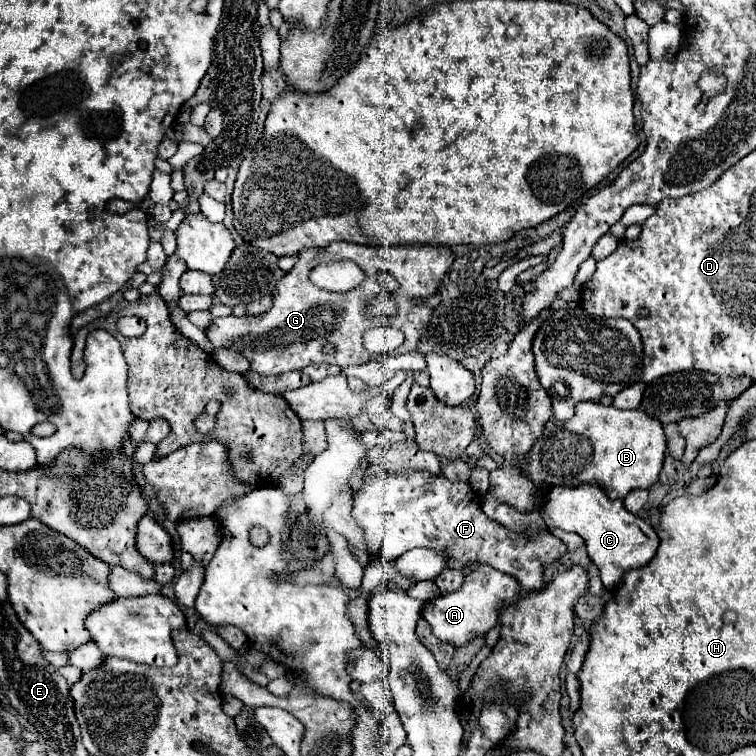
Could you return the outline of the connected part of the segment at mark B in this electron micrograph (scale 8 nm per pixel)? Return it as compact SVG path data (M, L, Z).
M578 403L576 413L566 423L552 419L542 437L534 443L530 453L524 461L524 471L538 487L552 487L552 485L580 485L580 483L594 483L603 488L612 500L623 500L632 489L646 489L650 487L662 469L666 453L666 435L662 425L648 417L642 411L622 411L616 407L606 407L602 403Z

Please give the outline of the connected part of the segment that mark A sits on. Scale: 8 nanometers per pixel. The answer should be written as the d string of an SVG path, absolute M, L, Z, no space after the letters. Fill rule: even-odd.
M476 565L474 569L464 569L464 581L458 591L450 595L438 595L424 603L422 617L432 625L432 633L438 639L462 647L470 643L474 637L486 635L498 623L500 609L504 605L510 605L512 601L518 601L520 593L522 587L514 577L490 565Z

